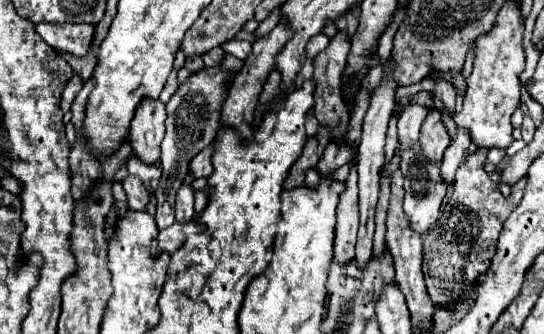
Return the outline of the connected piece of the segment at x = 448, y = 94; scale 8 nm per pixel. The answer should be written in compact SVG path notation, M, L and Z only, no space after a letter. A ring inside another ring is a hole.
M438 80L438 82L436 82L436 88L434 88L434 94L436 94L436 98L442 100L442 104L444 104L442 122L444 122L444 126L448 128L448 134L450 134L452 140L454 140L454 136L456 136L456 124L452 122L452 114L456 112L456 92L454 92L454 86L452 86L450 82L446 82L446 80Z

